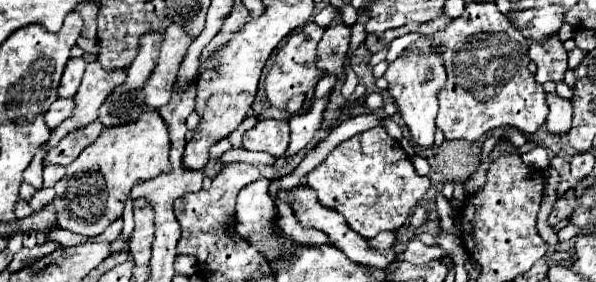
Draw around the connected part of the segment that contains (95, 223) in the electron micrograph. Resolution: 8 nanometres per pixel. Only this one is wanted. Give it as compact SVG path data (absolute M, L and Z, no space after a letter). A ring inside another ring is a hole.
M143 110L135 122L103 128L99 138L89 144L69 166L67 174L55 184L53 206L59 226L81 236L101 234L123 214L125 200L139 180L147 180L169 166L169 130L159 112Z

